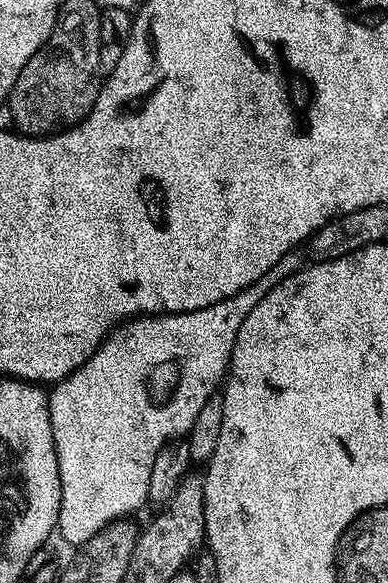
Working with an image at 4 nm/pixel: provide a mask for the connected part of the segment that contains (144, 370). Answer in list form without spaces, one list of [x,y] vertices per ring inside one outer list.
[[[298,248],[290,249],[281,260],[273,263],[273,267],[268,273],[261,275],[261,279],[257,279],[257,283],[245,287],[245,291],[241,291],[229,299],[221,299],[221,303],[216,305],[201,307],[197,311],[189,311],[188,313],[140,315],[134,319],[124,321],[122,325],[108,333],[107,338],[97,347],[95,354],[80,369],[73,371],[73,375],[69,375],[65,380],[58,382],[50,390],[49,415],[53,423],[53,443],[57,451],[57,467],[61,475],[58,536],[63,536],[72,547],[81,546],[89,539],[93,539],[93,535],[97,535],[97,531],[101,531],[109,523],[130,518],[135,515],[131,513],[137,512],[142,505],[146,506],[148,504],[149,474],[153,471],[153,459],[157,459],[157,451],[161,451],[161,447],[165,447],[171,441],[186,438],[187,434],[191,432],[193,419],[197,419],[197,415],[201,412],[201,407],[205,407],[207,400],[216,396],[217,390],[224,384],[227,366],[231,363],[233,343],[237,339],[237,331],[241,331],[241,323],[245,323],[245,318],[249,315],[249,311],[253,311],[253,307],[257,307],[257,303],[261,303],[261,299],[265,299],[265,295],[269,291],[273,291],[273,287],[277,287],[286,277],[291,277],[299,269],[304,268],[305,260],[303,261],[303,257],[299,252]]]

